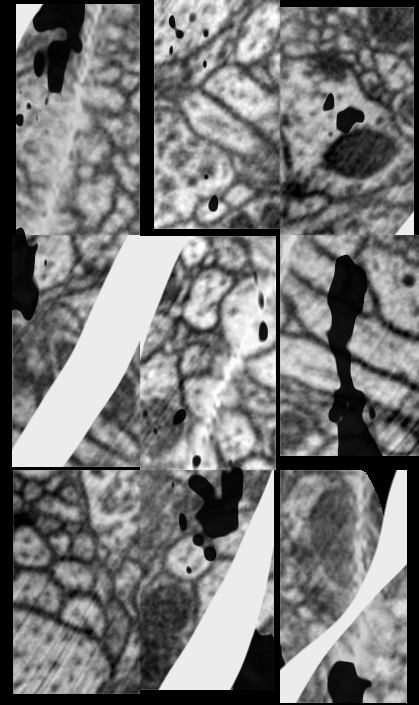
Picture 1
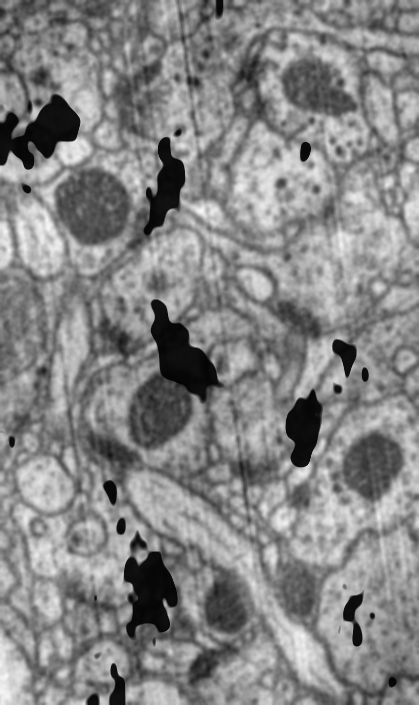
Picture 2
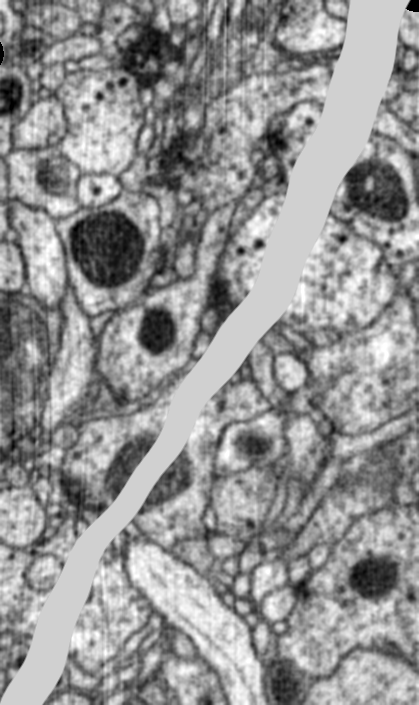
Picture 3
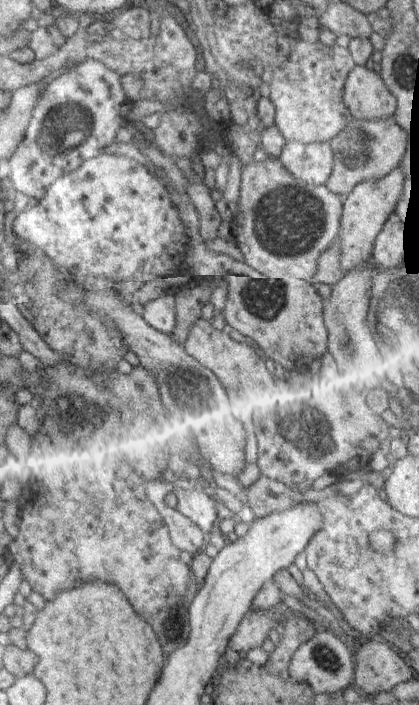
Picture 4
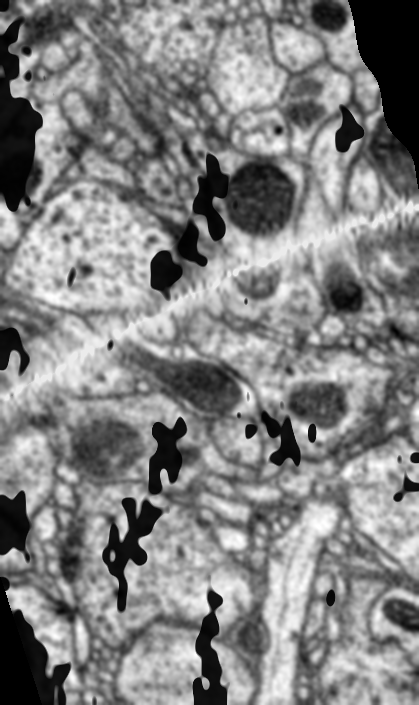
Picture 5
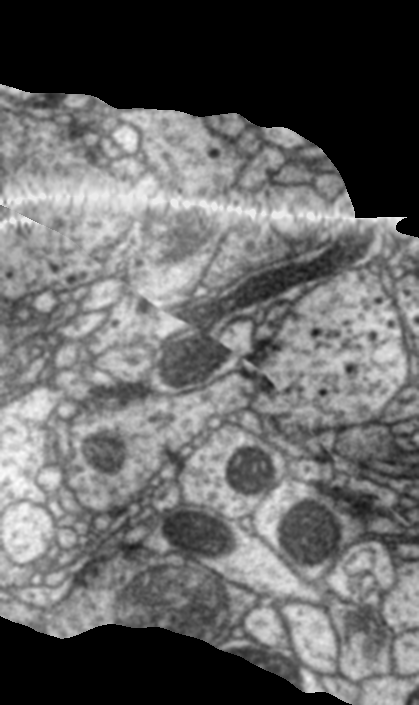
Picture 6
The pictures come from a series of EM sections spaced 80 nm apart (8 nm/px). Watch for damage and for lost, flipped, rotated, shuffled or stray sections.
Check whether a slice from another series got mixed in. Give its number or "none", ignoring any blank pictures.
1

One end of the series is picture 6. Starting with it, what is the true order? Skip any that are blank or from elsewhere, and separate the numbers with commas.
6, 5, 4, 3, 2

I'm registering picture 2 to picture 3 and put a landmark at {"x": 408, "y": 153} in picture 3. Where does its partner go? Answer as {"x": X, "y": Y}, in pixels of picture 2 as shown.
{"x": 333, "y": 47}

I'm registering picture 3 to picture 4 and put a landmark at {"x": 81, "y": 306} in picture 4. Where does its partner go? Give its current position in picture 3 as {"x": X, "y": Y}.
{"x": 371, "y": 370}

